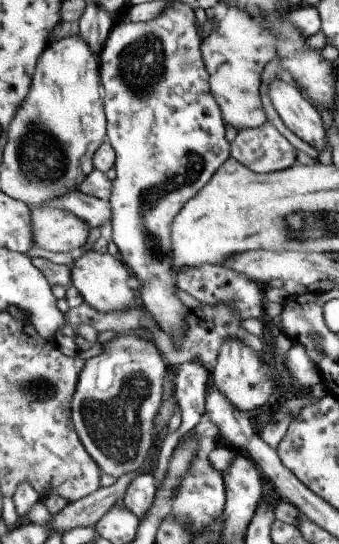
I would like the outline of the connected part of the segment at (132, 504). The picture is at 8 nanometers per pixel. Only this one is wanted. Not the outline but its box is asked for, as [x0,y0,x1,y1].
[124,473,157,519]

